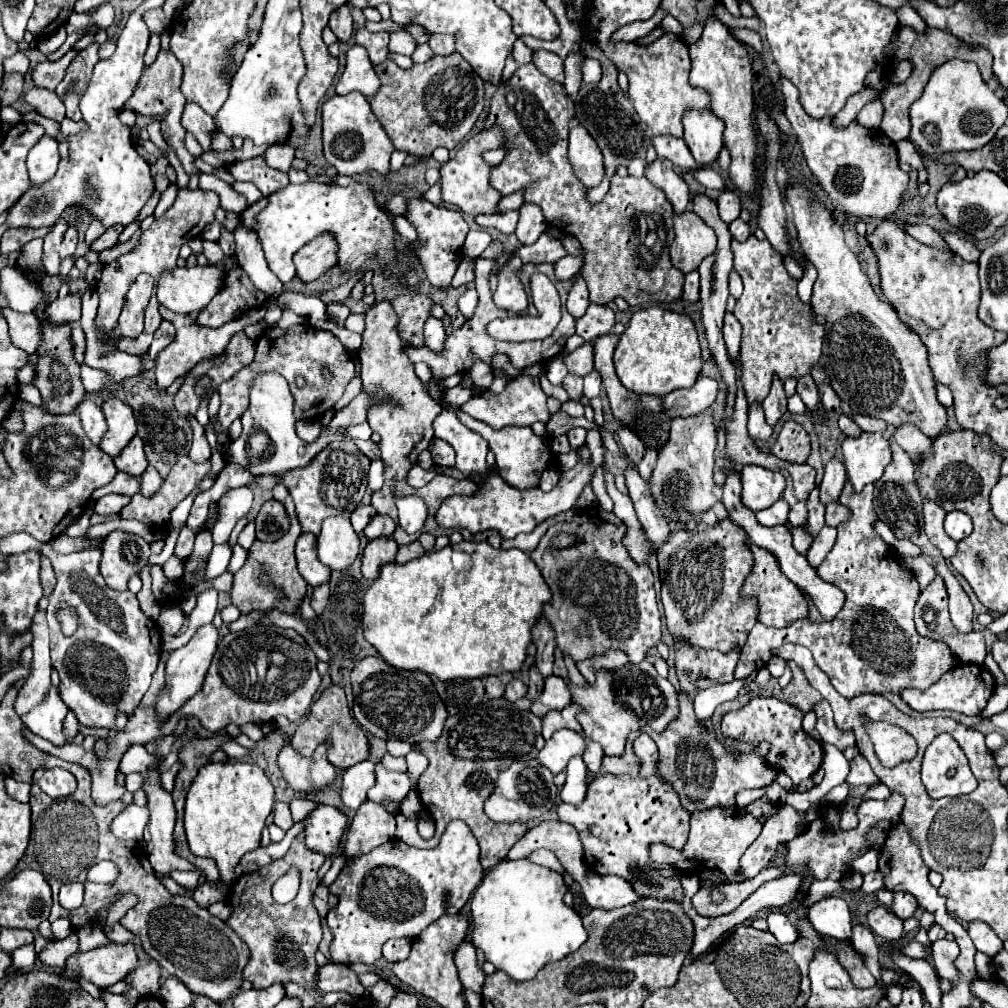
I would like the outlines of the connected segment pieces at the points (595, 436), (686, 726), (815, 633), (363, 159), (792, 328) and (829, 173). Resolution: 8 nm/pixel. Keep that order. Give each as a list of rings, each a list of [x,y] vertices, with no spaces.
[[[597,428],[587,430],[585,442],[593,454],[591,466],[577,464],[575,468],[563,472],[559,484],[551,492],[543,492],[539,488],[523,492],[519,488],[509,486],[501,476],[487,476],[487,482],[483,486],[479,486],[477,496],[451,496],[451,498],[447,498],[437,512],[437,522],[444,528],[467,529],[471,533],[492,529],[499,530],[499,534],[503,538],[515,538],[521,532],[533,532],[533,528],[537,524],[545,522],[547,518],[553,518],[561,512],[571,510],[575,506],[575,500],[579,498],[581,490],[591,482],[591,472],[597,466],[605,464],[605,450],[601,448],[601,434]]]
[[[679,690],[679,716],[663,732],[651,732],[651,728],[647,728],[647,732],[659,748],[659,774],[675,786],[683,808],[689,812],[713,806],[735,806],[737,790],[769,786],[779,774],[753,752],[741,754],[725,746],[715,730],[695,716],[693,700],[683,690]]]
[[[849,480],[845,482],[839,504],[849,508],[851,516],[837,526],[837,542],[817,568],[823,580],[839,586],[847,596],[847,602],[837,618],[823,624],[799,620],[787,628],[769,628],[757,622],[741,650],[735,680],[749,678],[753,672],[763,668],[763,664],[771,660],[771,650],[787,642],[809,648],[817,666],[845,698],[859,694],[899,694],[907,686],[925,690],[957,664],[947,644],[923,638],[915,632],[913,606],[919,598],[917,580],[875,532],[873,524],[877,522],[877,516],[871,500],[873,484],[867,484],[863,492],[855,492]]]
[[[349,92],[345,96],[335,94],[323,104],[323,154],[339,174],[351,176],[375,170],[377,174],[385,176],[389,174],[391,152],[393,144],[381,124],[375,120],[371,106],[361,92]]]
[[[753,234],[745,242],[731,240],[731,250],[733,250],[733,268],[743,280],[743,294],[737,300],[737,306],[733,314],[741,322],[743,336],[741,336],[741,362],[743,362],[743,386],[747,392],[749,402],[763,402],[769,388],[773,374],[777,374],[781,380],[785,378],[801,378],[809,374],[811,366],[819,362],[821,358],[821,346],[823,346],[823,336],[825,328],[817,326],[811,322],[811,306],[803,304],[797,296],[797,280],[793,280],[785,266],[783,258],[777,250],[771,248],[767,240],[757,240]]]
[[[781,76],[781,92],[783,92],[783,98],[785,98],[785,116],[789,118],[793,130],[797,134],[797,140],[801,144],[807,166],[817,176],[821,188],[829,194],[833,206],[839,208],[845,214],[855,216],[855,218],[871,216],[871,218],[883,220],[889,214],[893,214],[899,208],[899,204],[903,200],[903,194],[909,188],[909,176],[899,168],[895,144],[881,130],[871,130],[871,128],[865,128],[857,122],[851,122],[847,128],[835,128],[833,118],[829,118],[829,116],[819,118],[819,120],[807,116],[801,102],[799,102],[799,90],[785,76]]]

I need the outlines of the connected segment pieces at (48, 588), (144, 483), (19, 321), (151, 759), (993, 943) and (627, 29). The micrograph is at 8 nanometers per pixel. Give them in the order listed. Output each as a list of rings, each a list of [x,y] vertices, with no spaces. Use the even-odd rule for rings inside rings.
[[[41,556],[40,579],[43,588],[43,596],[48,597],[56,585],[56,576],[51,563],[44,556]]]
[[[147,466],[147,470],[139,478],[139,484],[141,484],[141,490],[139,492],[143,496],[153,496],[159,490],[159,486],[163,484],[163,478],[157,474],[157,470],[153,466]]]
[[[9,308],[2,309],[2,313],[7,318],[7,324],[9,324],[11,342],[15,342],[17,348],[23,348],[23,352],[33,354],[41,342],[39,318],[33,312],[19,314],[19,312],[13,312]]]
[[[134,744],[130,746],[124,754],[119,764],[119,770],[124,775],[134,772],[145,772],[147,768],[151,768],[157,762],[156,756],[149,754],[142,745]]]
[[[979,920],[967,924],[967,932],[969,932],[969,938],[973,940],[975,948],[977,948],[979,952],[985,952],[985,954],[991,956],[991,958],[1003,948],[1003,944],[1001,944],[1001,940],[997,938],[997,934],[995,934],[987,924],[983,924],[983,922],[979,922]]]
[[[659,8],[653,18],[645,20],[645,22],[633,22],[633,24],[627,24],[627,26],[619,28],[619,30],[613,34],[613,40],[615,40],[615,42],[621,42],[621,40],[623,40],[623,42],[635,42],[635,40],[647,36],[665,16],[667,16],[667,14]]]

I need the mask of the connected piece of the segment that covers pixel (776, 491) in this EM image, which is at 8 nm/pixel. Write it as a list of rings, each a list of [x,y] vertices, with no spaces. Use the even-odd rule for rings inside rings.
[[[755,464],[743,466],[741,484],[743,484],[741,492],[743,504],[753,512],[765,510],[767,506],[775,504],[785,490],[785,478],[781,472],[767,470]]]

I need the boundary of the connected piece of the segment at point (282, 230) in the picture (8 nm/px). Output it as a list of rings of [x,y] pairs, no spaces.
[[[315,180],[305,184],[287,184],[287,188],[247,206],[243,214],[239,214],[239,220],[259,236],[267,264],[283,284],[296,275],[295,252],[325,230],[337,238],[341,270],[357,272],[371,256],[379,256],[385,264],[397,262],[397,254],[393,250],[393,224],[385,212],[377,208],[371,186],[363,182],[353,182],[349,186],[329,186]]]

